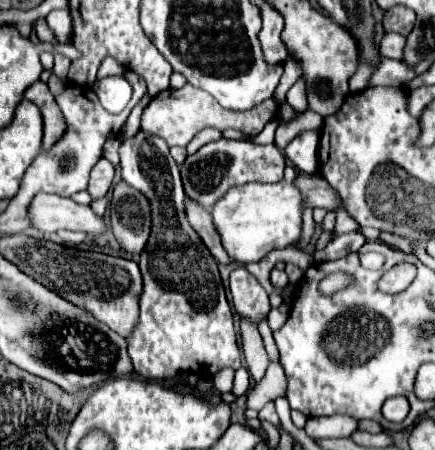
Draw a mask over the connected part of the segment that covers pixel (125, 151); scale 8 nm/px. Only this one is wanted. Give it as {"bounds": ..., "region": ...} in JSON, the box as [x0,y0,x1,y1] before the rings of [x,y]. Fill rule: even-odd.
{"bounds":[120,132,240,380],"region":[[[138,132],[126,138],[120,146],[120,168],[122,178],[144,192],[152,204],[152,234],[140,256],[140,270],[144,278],[144,294],[140,298],[140,322],[134,334],[128,338],[128,354],[132,358],[134,370],[146,380],[168,380],[180,370],[186,372],[208,372],[216,374],[222,368],[238,370],[240,350],[236,344],[236,330],[232,322],[232,310],[224,294],[224,286],[218,274],[216,260],[210,256],[208,248],[188,224],[184,216],[184,188],[180,180],[180,170],[168,152],[168,144],[154,134]]]}

